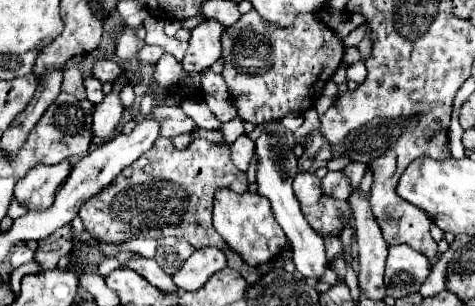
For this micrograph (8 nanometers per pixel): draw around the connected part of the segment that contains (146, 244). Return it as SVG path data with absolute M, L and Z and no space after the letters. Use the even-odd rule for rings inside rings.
M136 238L120 245L121 249L135 251L147 258L154 258L158 241L156 239Z

